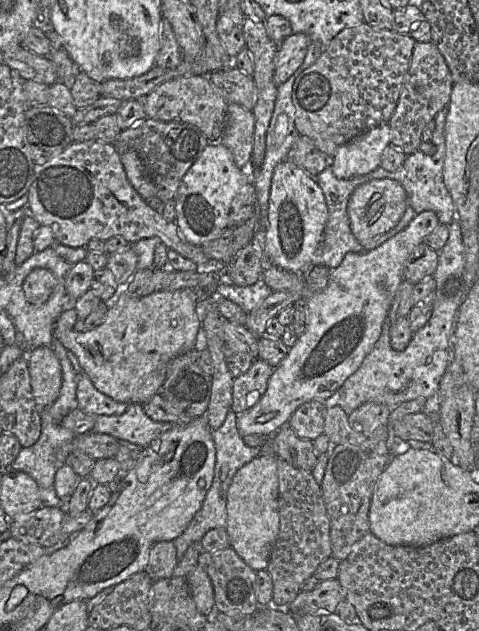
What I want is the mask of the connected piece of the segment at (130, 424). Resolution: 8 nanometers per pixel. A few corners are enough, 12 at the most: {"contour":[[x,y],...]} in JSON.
{"contour":[[143,404],[98,415],[91,432],[143,448],[175,426],[157,422]]}

